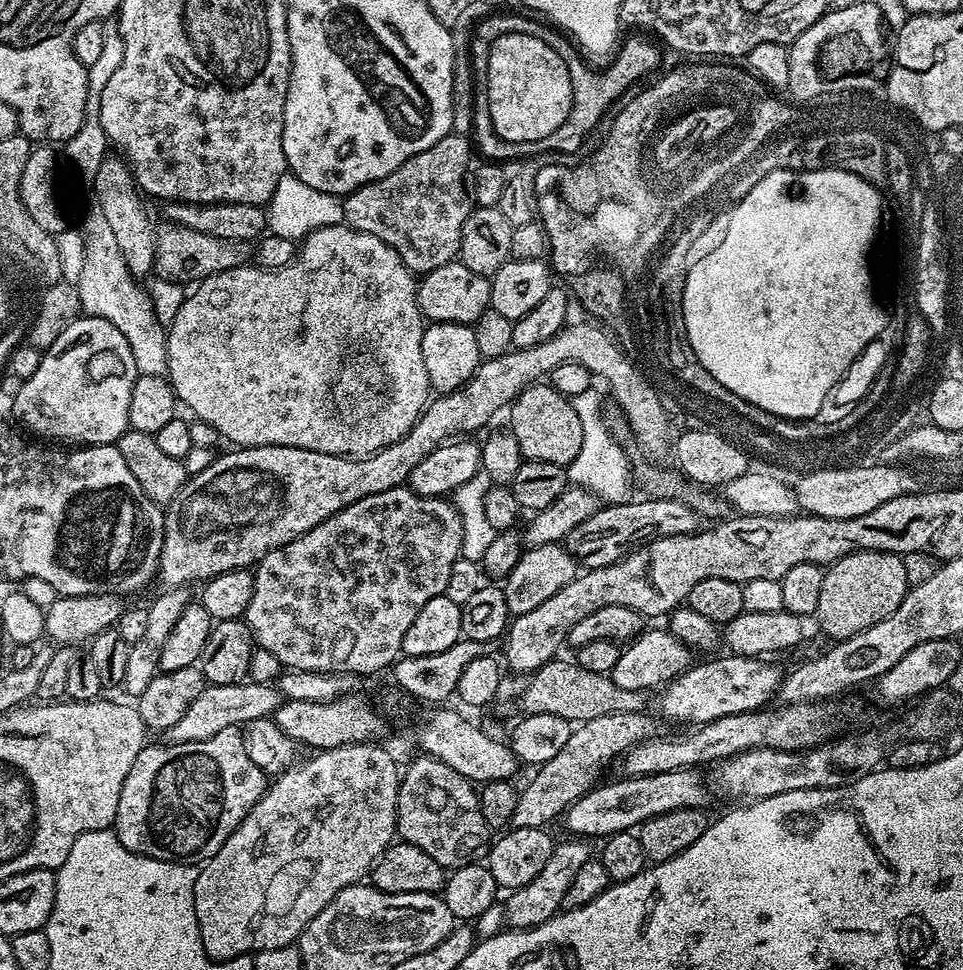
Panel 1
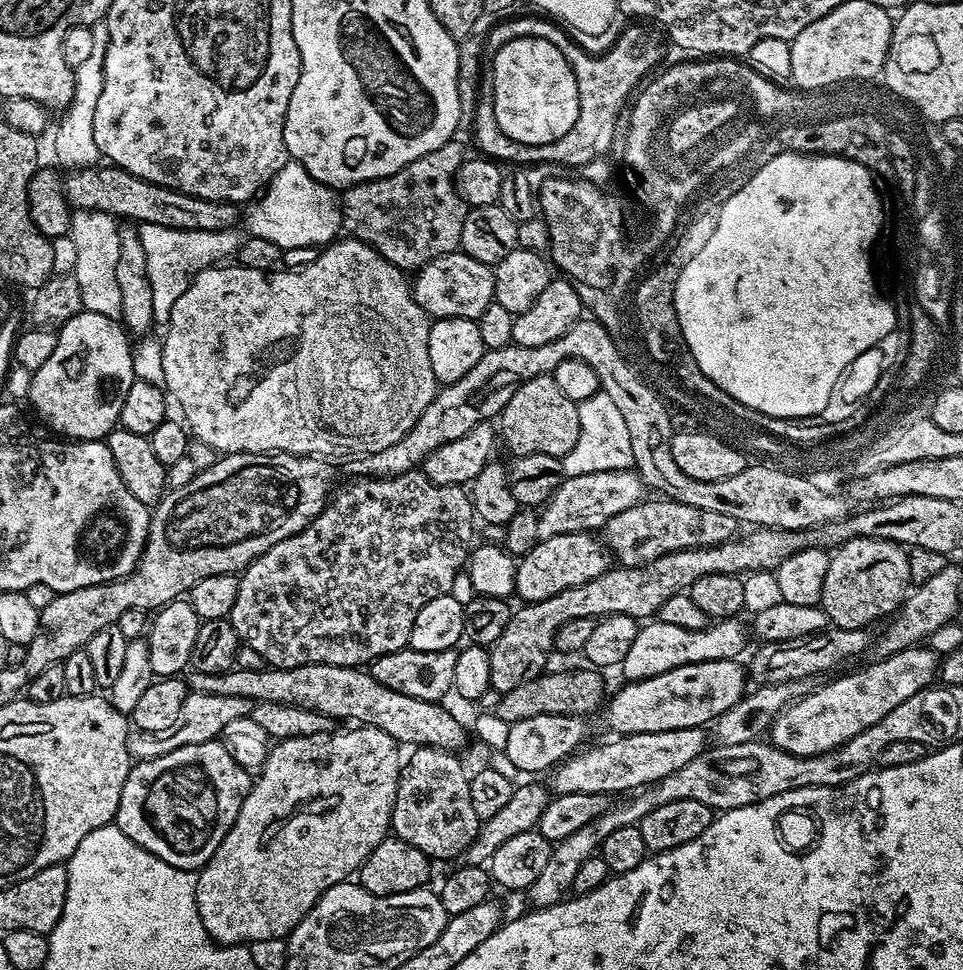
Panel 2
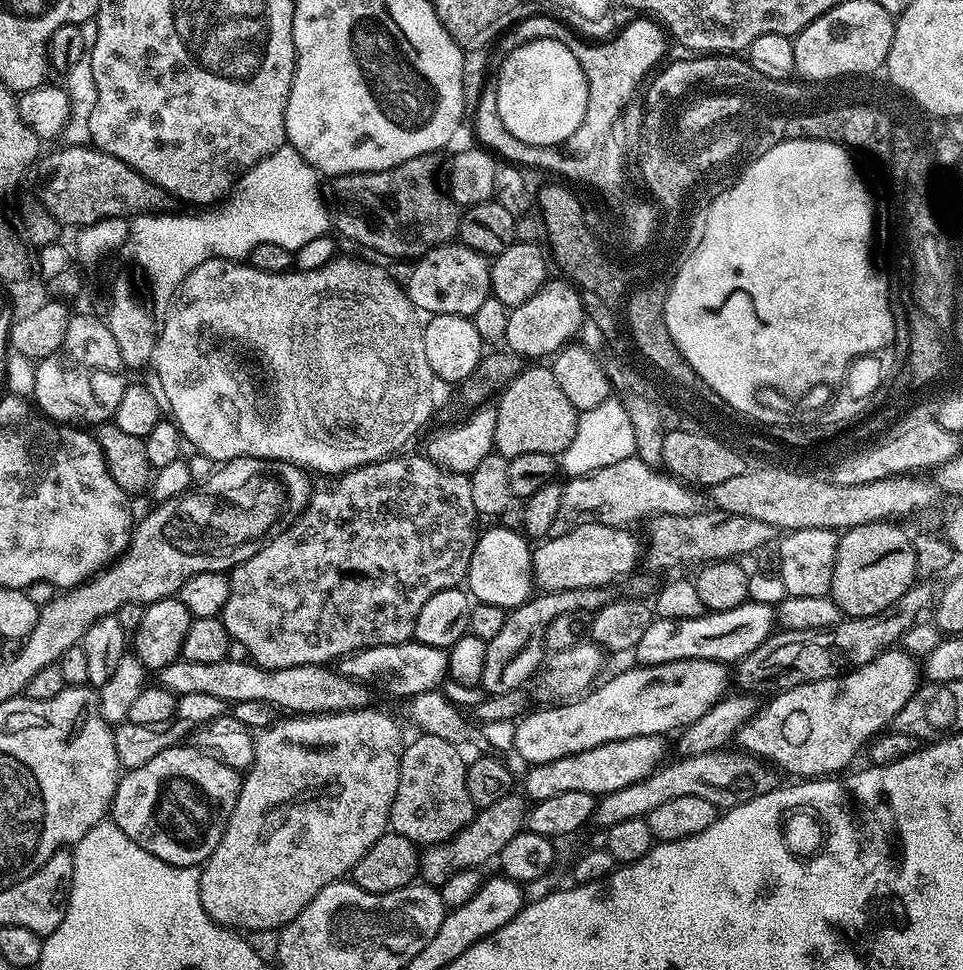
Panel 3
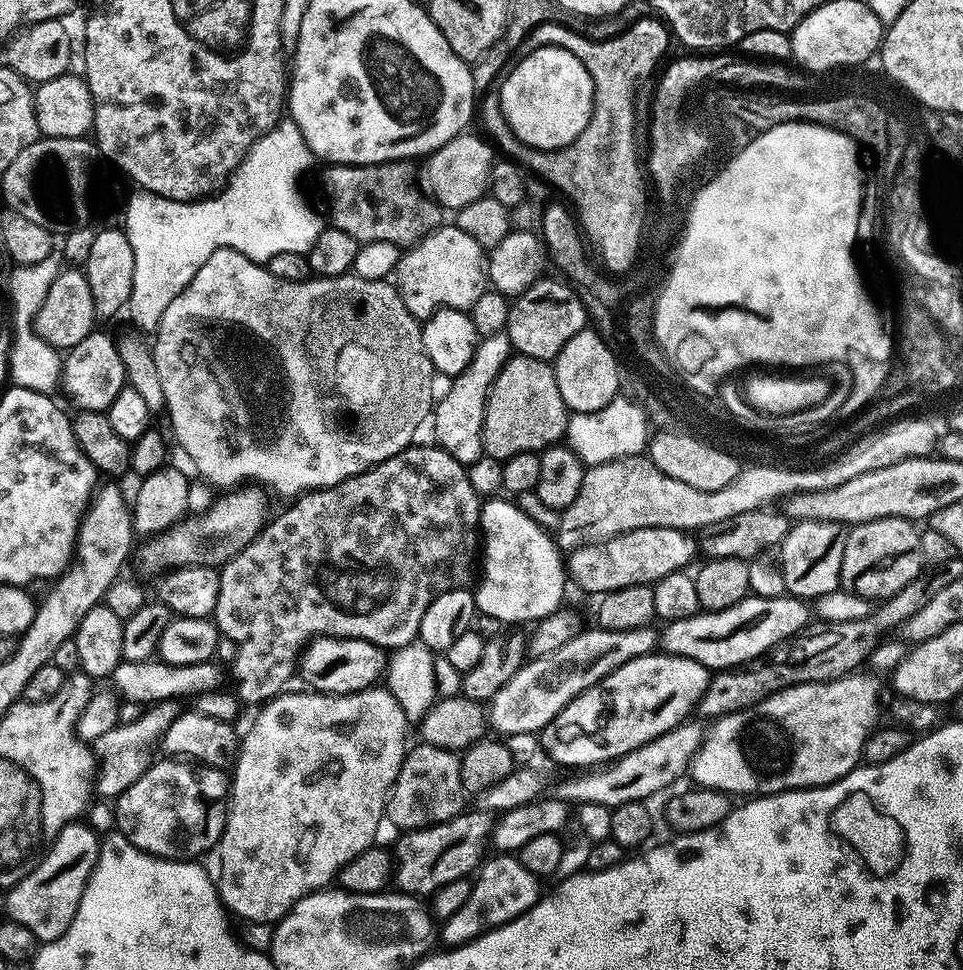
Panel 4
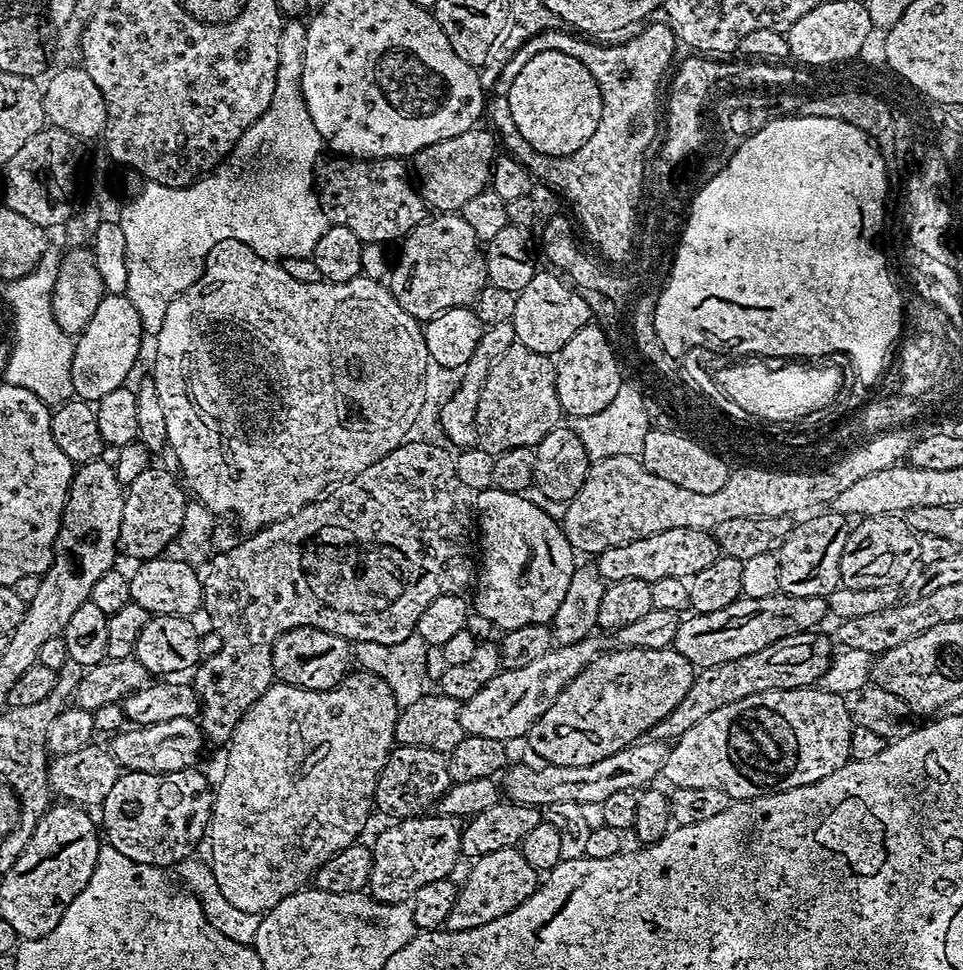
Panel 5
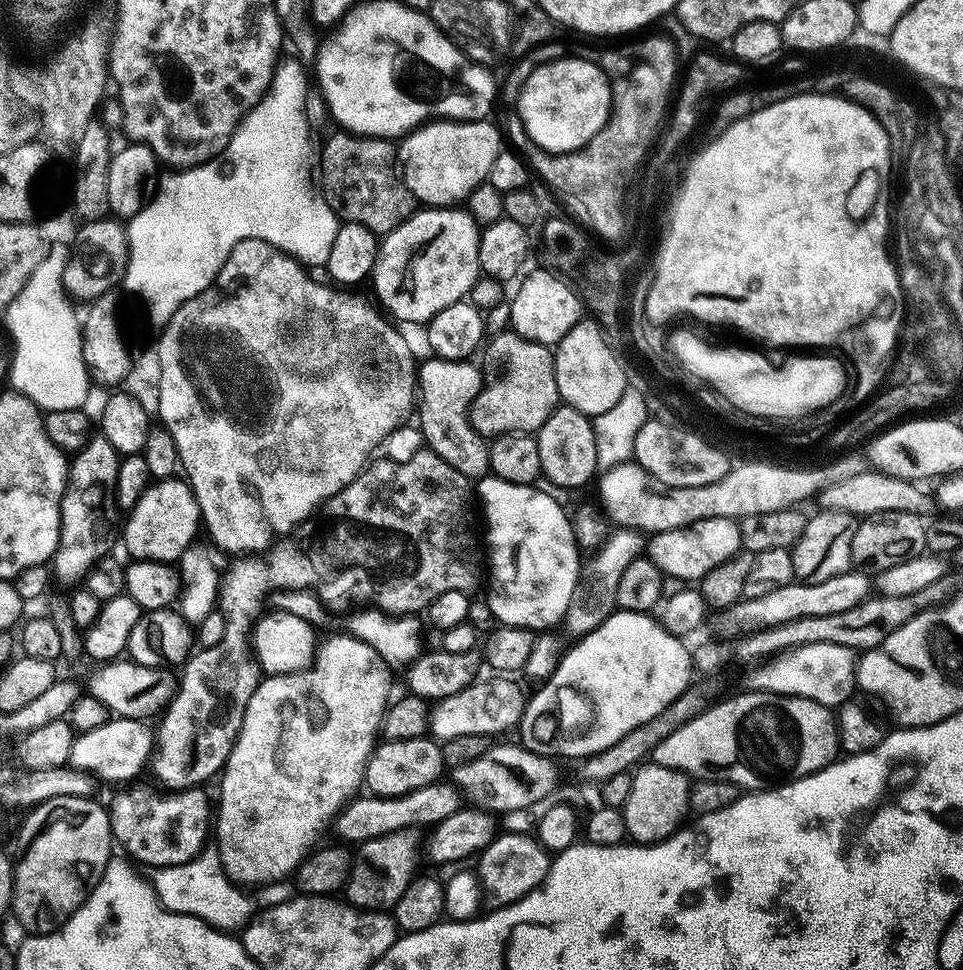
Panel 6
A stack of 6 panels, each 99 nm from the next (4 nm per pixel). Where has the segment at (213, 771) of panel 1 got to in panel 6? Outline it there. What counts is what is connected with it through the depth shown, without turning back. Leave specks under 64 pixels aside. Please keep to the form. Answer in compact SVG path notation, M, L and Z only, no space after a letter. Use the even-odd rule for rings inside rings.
M128 786L125 792L120 792L116 797L113 798L112 804L110 803L110 815L112 817L112 839L117 845L120 844L129 852L127 855L131 857L133 861L141 860L144 864L149 864L149 869L155 870L158 868L165 868L166 866L178 866L182 862L190 862L195 856L201 852L205 847L206 841L204 839L209 839L210 836L210 808L208 812L208 796L204 793L205 789L203 787L197 786L195 788L182 788L179 790L159 790L160 792L155 792L152 788L132 788L136 786Z

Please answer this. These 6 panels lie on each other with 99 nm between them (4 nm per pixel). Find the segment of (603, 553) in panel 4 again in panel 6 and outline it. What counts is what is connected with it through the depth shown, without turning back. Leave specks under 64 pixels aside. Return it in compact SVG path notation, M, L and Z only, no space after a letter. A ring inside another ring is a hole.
M706 518L685 528L653 532L646 540L646 556L664 576L682 578L685 582L699 582L714 566L722 566L740 547L740 525L736 520Z

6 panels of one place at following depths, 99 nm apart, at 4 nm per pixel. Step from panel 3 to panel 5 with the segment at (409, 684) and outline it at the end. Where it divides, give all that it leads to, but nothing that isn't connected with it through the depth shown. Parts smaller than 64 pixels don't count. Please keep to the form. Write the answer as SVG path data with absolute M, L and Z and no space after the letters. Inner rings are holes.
M292 628L276 639L272 668L285 684L297 684L306 690L337 688L353 671L353 645L338 634L317 628Z

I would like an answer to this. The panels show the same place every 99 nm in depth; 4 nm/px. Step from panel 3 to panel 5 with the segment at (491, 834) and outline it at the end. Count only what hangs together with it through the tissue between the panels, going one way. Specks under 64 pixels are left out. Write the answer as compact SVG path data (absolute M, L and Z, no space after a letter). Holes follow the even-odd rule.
M425 814L422 816L411 816L405 820L389 823L389 828L377 838L371 841L372 869L368 879L367 891L373 900L386 902L387 904L402 904L411 901L413 894L422 890L429 882L435 880L447 880L453 875L456 863L462 860L460 847L462 846L462 830L464 824L461 817L442 816L439 814Z

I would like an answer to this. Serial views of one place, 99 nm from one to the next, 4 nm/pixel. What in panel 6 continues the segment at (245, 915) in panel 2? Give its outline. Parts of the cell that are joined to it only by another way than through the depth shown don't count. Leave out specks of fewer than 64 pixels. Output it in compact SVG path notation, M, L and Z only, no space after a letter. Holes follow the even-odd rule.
M349 635L332 636L328 641L323 641L322 647L317 649L314 667L305 672L287 672L285 676L264 676L260 685L250 694L250 702L246 706L246 714L242 718L242 726L234 746L230 750L228 760L222 769L220 780L220 809L214 812L214 847L220 853L220 864L224 872L236 884L249 886L248 884L272 884L275 880L284 880L293 875L300 867L301 862L308 857L321 843L320 831L333 823L334 817L343 810L345 804L349 803L361 791L364 784L364 771L368 765L368 759L372 757L372 749L378 743L378 737L382 732L384 713L388 710L392 692L393 669L389 667L368 645Z

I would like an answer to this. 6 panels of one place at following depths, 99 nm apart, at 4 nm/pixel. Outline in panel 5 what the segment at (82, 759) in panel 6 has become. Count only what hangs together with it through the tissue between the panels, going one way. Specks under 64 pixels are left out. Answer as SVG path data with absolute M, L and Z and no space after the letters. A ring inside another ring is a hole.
M193 717L170 718L170 722L145 724L143 726L128 726L124 731L115 733L111 737L110 751L119 761L121 769L130 772L180 772L184 768L196 768L200 755L204 752L206 737L204 729Z

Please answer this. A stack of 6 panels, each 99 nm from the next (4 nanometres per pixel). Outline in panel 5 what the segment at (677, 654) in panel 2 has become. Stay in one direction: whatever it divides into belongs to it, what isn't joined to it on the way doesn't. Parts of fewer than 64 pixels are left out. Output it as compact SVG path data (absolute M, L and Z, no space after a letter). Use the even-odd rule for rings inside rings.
M777 594L757 600L741 598L726 606L726 610L714 610L714 614L692 614L681 619L674 647L697 669L709 668L746 658L746 654L754 654L754 650L762 650L762 646L778 642L778 638L819 629L820 623L829 616L827 599L822 596L798 598Z

